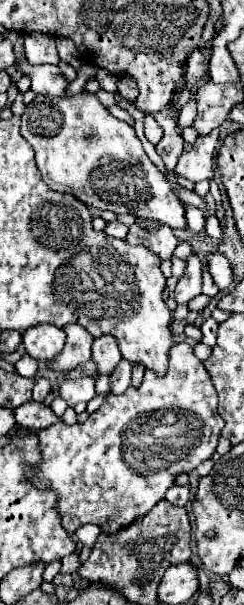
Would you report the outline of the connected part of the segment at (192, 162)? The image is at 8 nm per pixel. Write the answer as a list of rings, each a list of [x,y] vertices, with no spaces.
[[[213,129],[207,135],[199,135],[193,147],[181,153],[175,173],[195,183],[203,179],[211,179],[213,177],[213,157],[215,157],[219,143],[221,143],[219,129]]]

